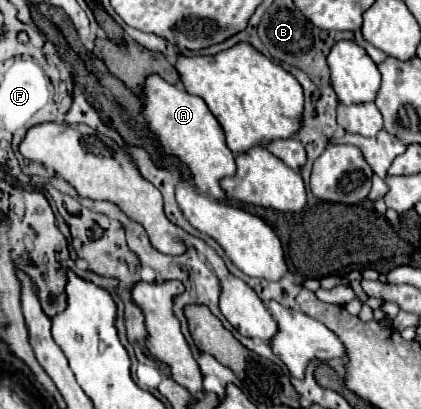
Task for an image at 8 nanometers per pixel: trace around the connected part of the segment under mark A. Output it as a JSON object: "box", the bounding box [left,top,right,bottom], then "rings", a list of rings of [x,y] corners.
{"box":[140,75,234,199],"rings":[[[148,75],[142,89],[142,109],[140,109],[144,121],[148,123],[150,133],[156,135],[156,141],[164,155],[174,155],[190,173],[192,183],[198,187],[200,193],[214,197],[214,199],[226,199],[224,191],[220,189],[218,181],[222,177],[234,175],[234,155],[226,147],[224,133],[206,107],[206,103],[198,95],[186,93],[182,87],[172,85],[164,81],[158,75]]]}

